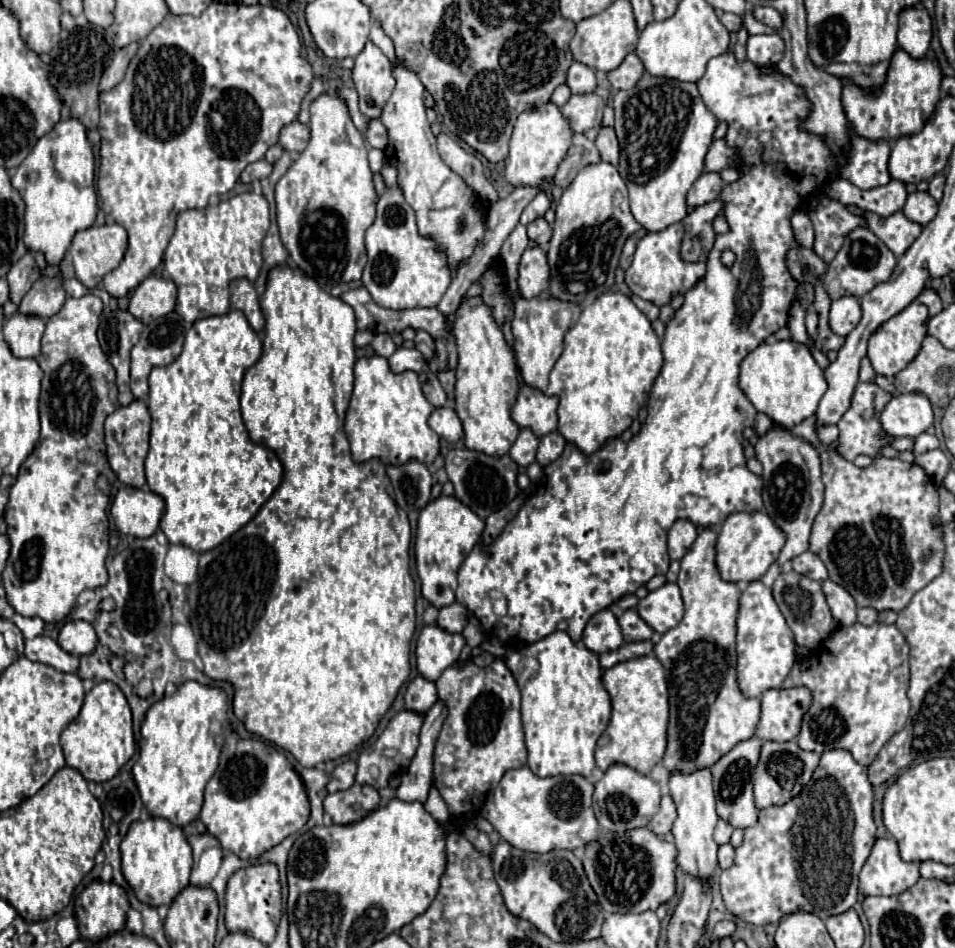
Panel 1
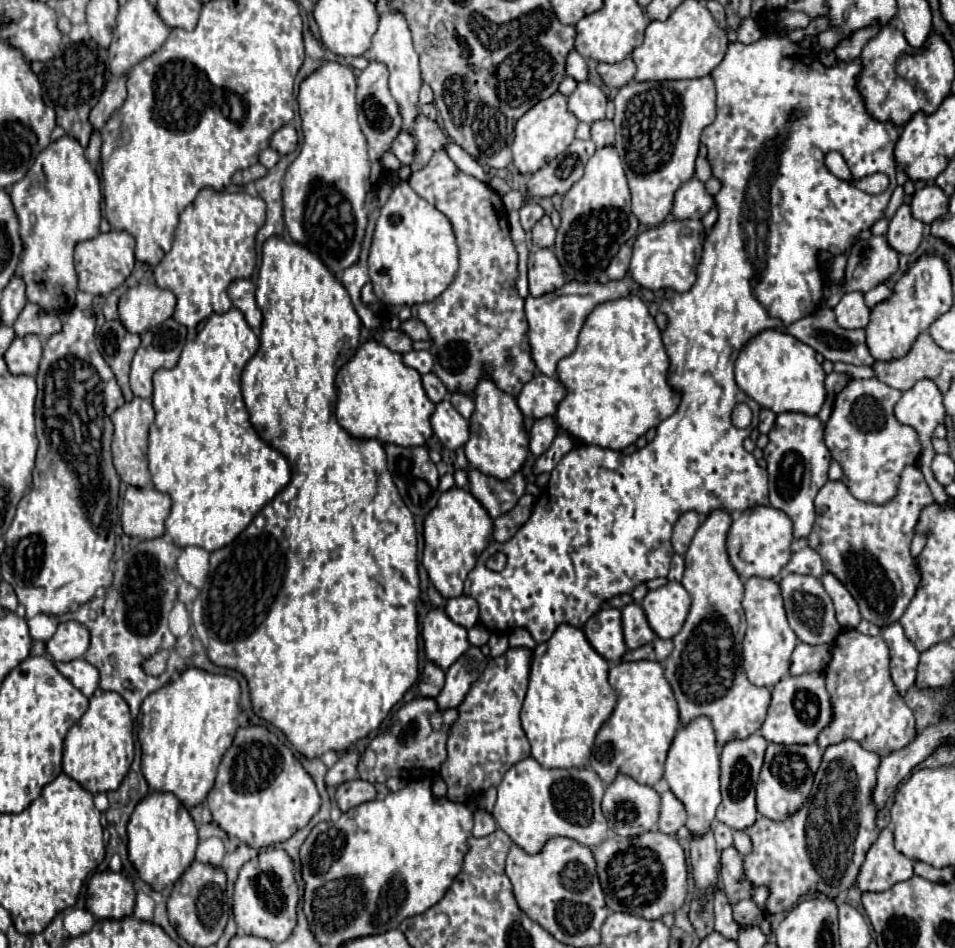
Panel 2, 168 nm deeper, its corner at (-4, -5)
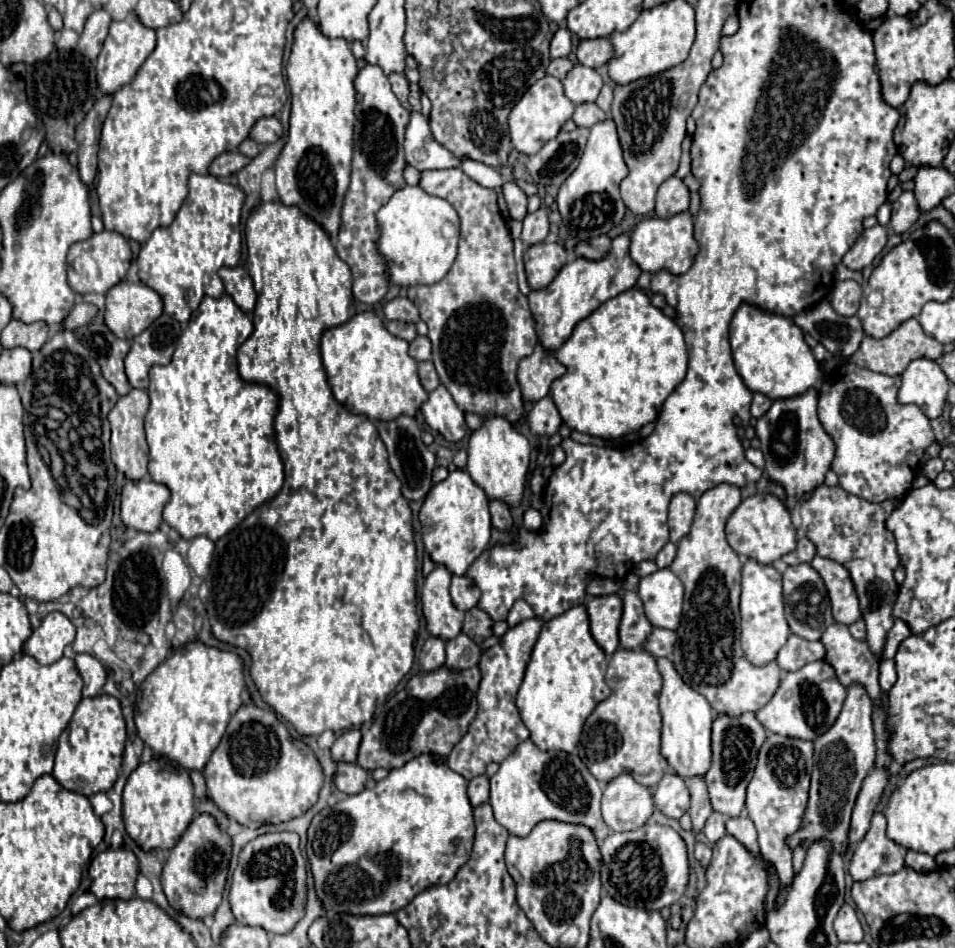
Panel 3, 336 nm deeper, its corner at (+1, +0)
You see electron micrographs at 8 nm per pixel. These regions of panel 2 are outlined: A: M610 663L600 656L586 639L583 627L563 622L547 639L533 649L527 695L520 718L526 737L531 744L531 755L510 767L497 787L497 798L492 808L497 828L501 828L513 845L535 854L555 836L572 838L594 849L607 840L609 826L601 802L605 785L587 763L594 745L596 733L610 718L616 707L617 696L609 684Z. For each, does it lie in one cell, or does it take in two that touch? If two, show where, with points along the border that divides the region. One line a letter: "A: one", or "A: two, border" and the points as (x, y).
A: two, border (531, 754), (546, 768), (587, 766)

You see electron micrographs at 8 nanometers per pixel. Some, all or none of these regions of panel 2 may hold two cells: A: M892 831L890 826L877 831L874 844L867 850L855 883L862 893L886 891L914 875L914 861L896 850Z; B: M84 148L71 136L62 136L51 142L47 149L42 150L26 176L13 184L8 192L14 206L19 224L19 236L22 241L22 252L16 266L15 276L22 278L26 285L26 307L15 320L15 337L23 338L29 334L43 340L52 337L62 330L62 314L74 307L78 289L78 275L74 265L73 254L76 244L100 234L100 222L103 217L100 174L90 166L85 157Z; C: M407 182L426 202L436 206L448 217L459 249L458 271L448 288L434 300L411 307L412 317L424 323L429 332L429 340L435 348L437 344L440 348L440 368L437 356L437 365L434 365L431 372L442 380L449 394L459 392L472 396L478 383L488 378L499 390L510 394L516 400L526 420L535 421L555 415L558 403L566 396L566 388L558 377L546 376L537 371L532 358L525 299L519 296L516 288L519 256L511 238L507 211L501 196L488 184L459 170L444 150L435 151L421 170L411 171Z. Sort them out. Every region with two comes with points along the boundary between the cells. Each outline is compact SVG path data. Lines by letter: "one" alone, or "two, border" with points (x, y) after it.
A: one
B: two, border (27, 303), (33, 303), (38, 308), (40, 314), (51, 310), (56, 310), (61, 314)
C: two, border (537, 371), (521, 388), (515, 399)

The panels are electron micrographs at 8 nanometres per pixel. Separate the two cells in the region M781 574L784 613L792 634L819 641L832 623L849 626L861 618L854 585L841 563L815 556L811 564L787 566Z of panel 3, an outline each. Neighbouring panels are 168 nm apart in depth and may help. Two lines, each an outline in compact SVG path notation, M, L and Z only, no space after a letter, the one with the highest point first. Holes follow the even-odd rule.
M815 556L811 567L819 573L831 603L833 620L845 626L861 618L861 610L849 573L841 563Z
M811 564L787 566L782 574L784 613L792 634L808 641L819 641L827 627L834 623L831 603L821 577Z

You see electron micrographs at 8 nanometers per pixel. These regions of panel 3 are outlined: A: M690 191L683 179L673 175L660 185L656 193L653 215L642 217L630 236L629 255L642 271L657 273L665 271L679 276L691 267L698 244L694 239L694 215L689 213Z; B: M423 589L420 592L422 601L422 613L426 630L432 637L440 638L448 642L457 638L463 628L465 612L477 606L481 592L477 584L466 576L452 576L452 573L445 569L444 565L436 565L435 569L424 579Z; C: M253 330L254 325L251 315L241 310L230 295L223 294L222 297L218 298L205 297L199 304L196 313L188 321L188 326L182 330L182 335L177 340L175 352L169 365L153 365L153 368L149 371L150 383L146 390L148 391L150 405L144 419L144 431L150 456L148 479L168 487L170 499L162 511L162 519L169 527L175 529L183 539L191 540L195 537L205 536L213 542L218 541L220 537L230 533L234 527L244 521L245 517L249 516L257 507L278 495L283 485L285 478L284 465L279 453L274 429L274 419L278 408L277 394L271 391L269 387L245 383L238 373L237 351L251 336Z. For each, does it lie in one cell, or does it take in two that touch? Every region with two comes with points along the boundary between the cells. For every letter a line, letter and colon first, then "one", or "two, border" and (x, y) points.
A: two, border (688, 212), (684, 210), (663, 217), (653, 215)
B: two, border (452, 576), (450, 578), (449, 595), (452, 602), (464, 612)
C: one

